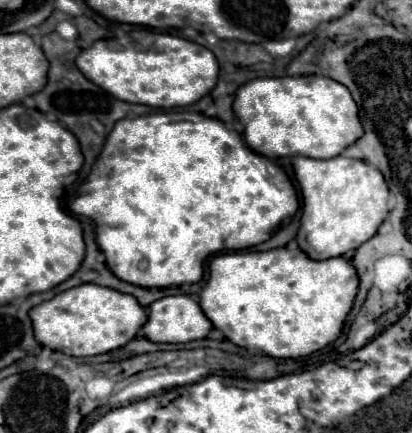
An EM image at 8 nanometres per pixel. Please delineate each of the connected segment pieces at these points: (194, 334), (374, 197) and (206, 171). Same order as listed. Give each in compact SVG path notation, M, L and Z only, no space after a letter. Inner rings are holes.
M167 296L149 306L149 320L143 332L151 342L185 344L207 338L213 332L213 324L191 296Z
M345 151L329 160L295 156L293 168L302 201L297 242L309 258L329 260L349 254L375 236L381 222L389 214L389 188L383 174L375 166L365 164Z
M159 112L149 116L137 116L137 118L123 118L119 120L113 130L109 132L105 146L91 170L91 176L87 184L79 190L81 194L77 200L71 202L71 212L89 216L97 224L97 244L101 252L105 254L109 270L123 282L141 286L141 288L167 288L167 286L181 286L181 284L195 284L203 278L203 262L211 254L219 252L231 252L231 250L245 250L251 246L257 246L273 236L275 230L287 220L291 220L299 210L299 198L297 190L291 184L289 176L281 166L277 166L273 160L259 156L247 148L243 138L235 130L227 130L221 120L203 116L199 112Z

